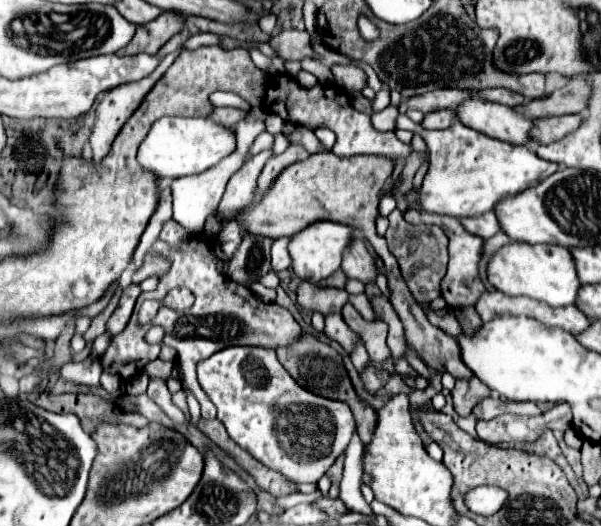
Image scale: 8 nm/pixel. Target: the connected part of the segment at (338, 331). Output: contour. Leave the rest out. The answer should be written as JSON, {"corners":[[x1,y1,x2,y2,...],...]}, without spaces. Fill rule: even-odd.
{"corners":[[330,314,330,316,326,316,324,334,326,334,330,340,336,340,348,354,352,354,352,350,354,350,356,344,358,344,358,334,354,334,354,332,346,326,346,322,342,320,340,314]]}

